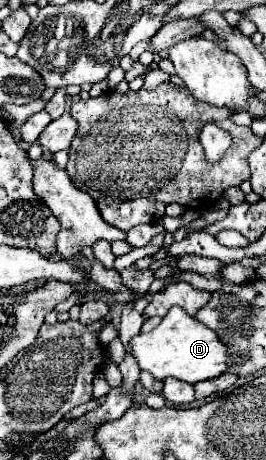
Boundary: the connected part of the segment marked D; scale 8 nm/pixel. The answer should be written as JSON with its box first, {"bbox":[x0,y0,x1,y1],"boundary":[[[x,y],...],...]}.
{"bbox":[130,306,232,384],"boundary":[[[172,306],[164,320],[152,332],[134,336],[130,346],[142,370],[150,372],[158,380],[174,376],[190,384],[212,380],[216,376],[226,374],[232,358],[228,346],[218,338],[218,334],[202,322],[198,322],[196,318],[188,316],[180,306]]]}

